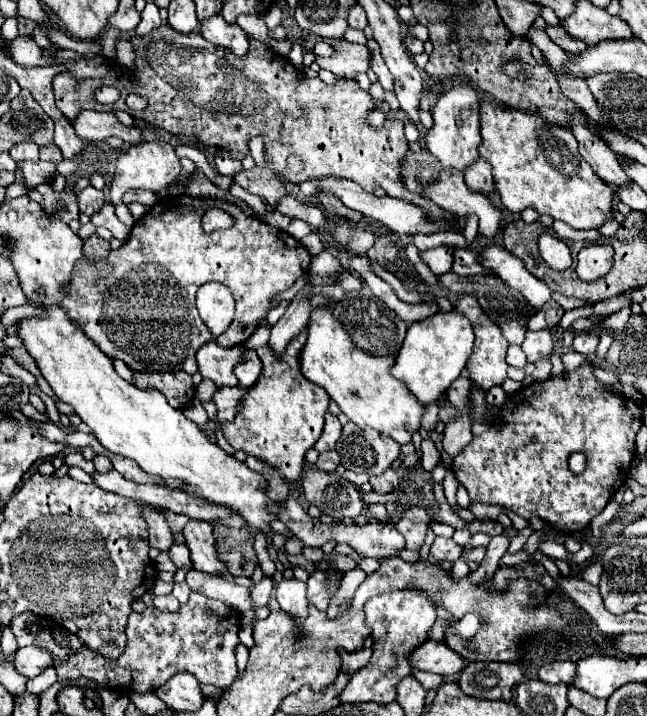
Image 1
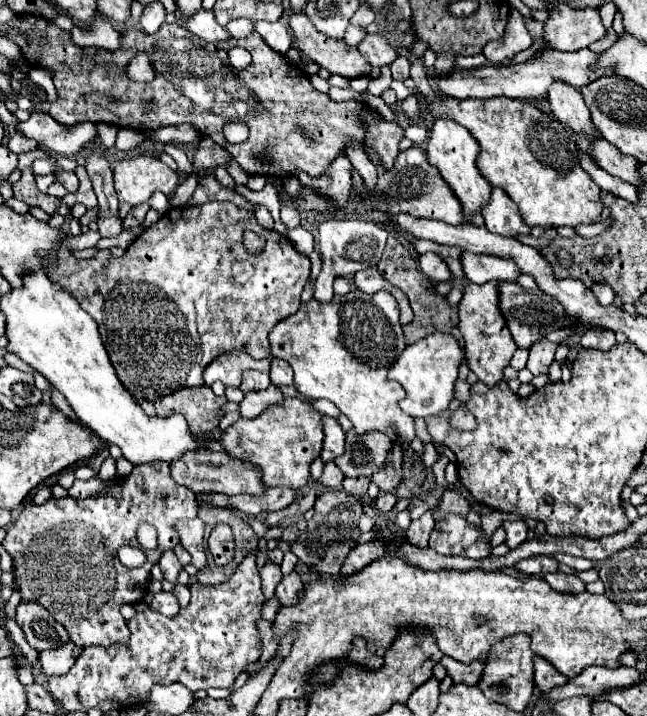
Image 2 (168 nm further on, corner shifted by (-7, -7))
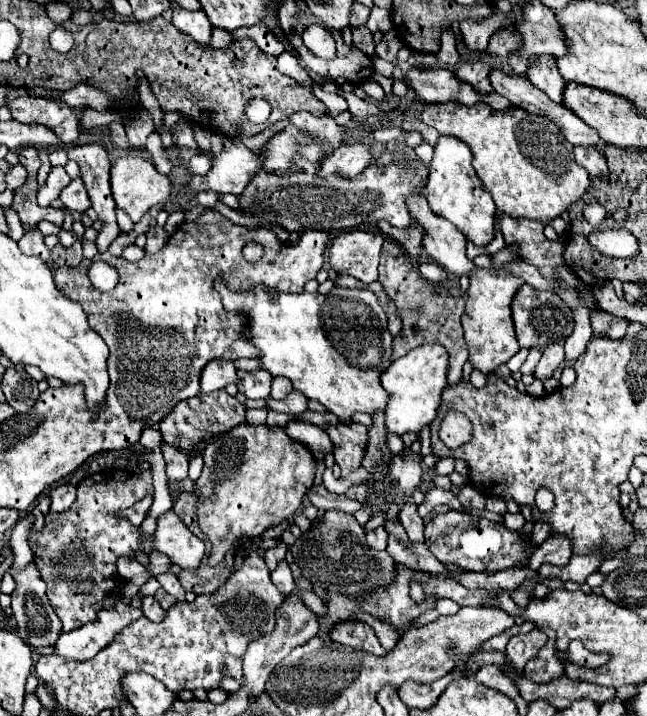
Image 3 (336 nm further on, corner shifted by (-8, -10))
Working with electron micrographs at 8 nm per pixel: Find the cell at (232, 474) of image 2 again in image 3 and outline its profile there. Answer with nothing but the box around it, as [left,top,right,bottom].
[161,443,189,481]

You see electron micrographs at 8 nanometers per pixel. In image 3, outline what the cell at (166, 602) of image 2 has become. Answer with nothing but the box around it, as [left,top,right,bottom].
[141,597,165,623]

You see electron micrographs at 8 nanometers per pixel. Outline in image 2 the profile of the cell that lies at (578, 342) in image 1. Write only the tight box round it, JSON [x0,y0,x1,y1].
[580,330,616,350]

